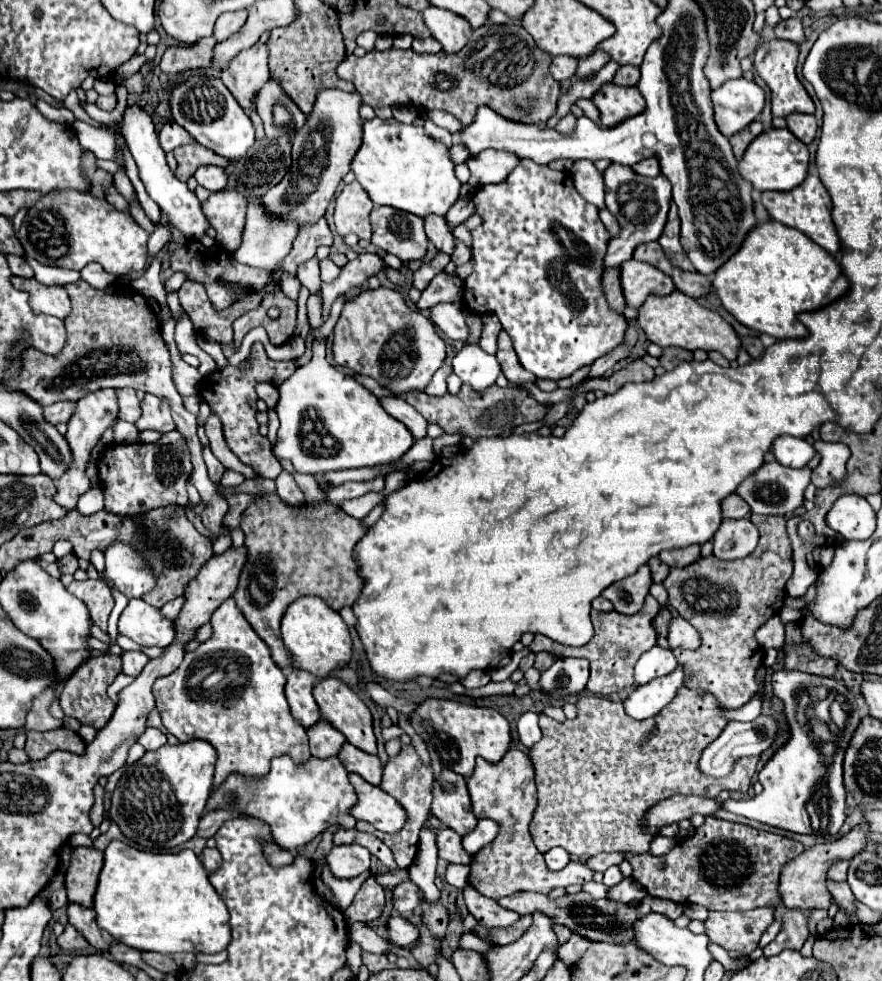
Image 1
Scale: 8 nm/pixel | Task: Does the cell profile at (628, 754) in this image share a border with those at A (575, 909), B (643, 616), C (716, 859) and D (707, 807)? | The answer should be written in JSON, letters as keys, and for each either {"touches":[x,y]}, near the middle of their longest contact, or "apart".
{"A":"apart","B":{"touches":[598,694]},"C":{"touches":[637,853]},"D":{"touches":[669,798]}}

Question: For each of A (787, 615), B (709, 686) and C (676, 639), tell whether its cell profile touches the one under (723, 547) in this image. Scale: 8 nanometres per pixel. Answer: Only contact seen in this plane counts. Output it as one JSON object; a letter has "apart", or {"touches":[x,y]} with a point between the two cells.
{"A":"apart","B":{"touches":[751,552]},"C":"apart"}

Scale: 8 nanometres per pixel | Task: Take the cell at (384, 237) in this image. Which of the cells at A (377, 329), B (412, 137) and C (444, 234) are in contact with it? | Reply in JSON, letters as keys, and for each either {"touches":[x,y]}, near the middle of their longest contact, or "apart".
{"A":"apart","B":{"touches":[400,209]},"C":{"touches":[424,230]}}

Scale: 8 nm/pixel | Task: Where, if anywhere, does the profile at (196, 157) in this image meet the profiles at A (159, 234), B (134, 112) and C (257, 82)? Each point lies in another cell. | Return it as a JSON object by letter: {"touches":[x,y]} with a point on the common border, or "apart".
{"A":"apart","B":{"touches":[178,177]},"C":"apart"}

